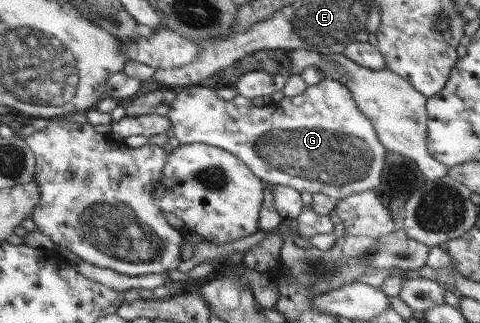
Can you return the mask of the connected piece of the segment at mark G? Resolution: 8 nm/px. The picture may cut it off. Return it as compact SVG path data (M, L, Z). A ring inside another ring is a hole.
M326 77L316 85L308 86L300 95L284 96L278 102L267 100L260 106L251 107L238 106L234 100L224 100L214 87L194 85L180 89L171 105L169 116L174 122L175 137L181 145L202 143L231 151L264 183L285 185L300 192L324 193L337 201L361 191L374 190L382 182L387 151L379 143L371 121L358 109L352 93L338 80ZM252 153L258 153L256 161L266 161L270 165L258 165L252 161Z

